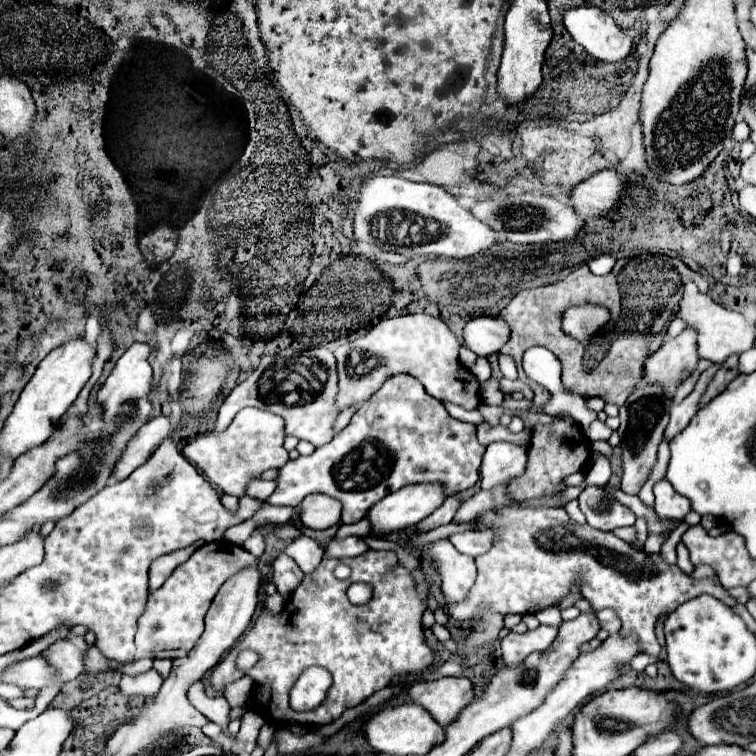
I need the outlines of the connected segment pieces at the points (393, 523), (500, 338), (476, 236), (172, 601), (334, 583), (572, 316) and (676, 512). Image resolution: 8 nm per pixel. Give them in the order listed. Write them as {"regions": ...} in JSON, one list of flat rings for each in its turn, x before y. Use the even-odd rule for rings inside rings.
{"regions":[[[403,486,401,490,373,504,367,510,365,518,371,524,373,536,387,536,415,526,417,522,427,518,443,500,445,494,441,494,441,486]],[[471,318,463,328,463,340,477,356,489,356,499,352,499,348,509,340,509,328,501,318]],[[369,176,363,178,357,194,357,210,353,216,353,232,359,240,367,230,369,234,387,244,393,252,403,256,447,256,469,258,495,244,495,234,471,216,469,210,457,204,457,200,443,188,433,184,417,184,397,176],[375,218,375,234,371,220]],[[217,540,197,548,191,558,177,566,173,574,163,582,163,586,149,596,149,604,138,622,137,643,140,648,149,647,147,652,138,652,140,659,183,658,203,634,203,618,209,610,209,604,221,584,243,570,245,566,256,566,258,558,251,556,241,546,229,540],[149,626,153,627,153,636,145,636]],[[369,550,355,558,341,558,339,564,351,568,347,580,337,580,333,570,337,564,325,568,325,560,315,572,307,574,297,586,293,596,285,602,281,614,273,616,267,610,261,612,253,628,227,652,227,656,215,666,211,684,215,690,223,690,225,684,243,676,251,676,255,682,254,709,260,714,269,712,275,720,295,720,303,726,331,724,343,714,343,708,355,708,373,692,385,688,393,676,419,672,433,662,433,652,425,642,421,616,427,606,425,596,429,592,429,580,419,568,409,572,397,566,395,552],[353,582,367,582,373,586,372,598,365,606,353,606,347,600,347,588],[243,650,255,650,259,662,251,670,237,668,237,656],[309,666,321,666,333,674,333,686,321,706,309,712,293,712,289,708,289,690,299,674]],[[585,304,565,310,563,332,575,340,587,340,593,334,597,334,607,322,609,322,609,312,605,312,603,306]],[[659,480,653,486,653,494,655,494,655,512,661,518,681,522,691,512,691,502,685,496,677,494,667,480]]]}

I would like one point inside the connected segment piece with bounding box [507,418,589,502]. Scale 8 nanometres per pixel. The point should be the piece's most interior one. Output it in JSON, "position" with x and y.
{"position":[556,451]}

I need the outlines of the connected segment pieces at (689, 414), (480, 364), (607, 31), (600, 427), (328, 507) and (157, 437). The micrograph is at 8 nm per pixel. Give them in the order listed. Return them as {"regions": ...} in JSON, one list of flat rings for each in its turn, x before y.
{"regions":[[[713,364,711,368,707,368,707,370,701,374,699,382,695,384,693,392,691,392,681,404,677,404,677,406,671,408,671,420,669,420,669,424,667,424,667,428,665,428,665,436,667,436,669,440,671,440,675,434,679,434,679,432,691,422,691,418,697,414,699,400,701,400,705,388,709,386,711,378,715,376,715,372,717,372,719,368,721,368,721,364]],[[477,358,475,364,469,366,467,370,469,370,469,372,471,372,479,382,485,382,485,380,491,378,491,366,489,366,487,358]],[[567,8,563,12,563,24,571,38,597,60,619,62,631,52,631,38,601,8]],[[595,420,595,422,591,422,591,426,583,428,583,434,585,434,587,440,609,440,609,436,613,434,613,430,607,424]],[[309,494,299,506,299,520,305,528,323,530,339,522,341,502,325,494]],[[165,416,153,418,145,426,141,426,137,430,137,434,129,440,123,454,119,456,119,460,111,472,111,478,117,482,125,480,137,466,141,466,153,454,153,450,157,450,159,442,165,436,169,436,175,428,177,428,177,424,173,424]]]}

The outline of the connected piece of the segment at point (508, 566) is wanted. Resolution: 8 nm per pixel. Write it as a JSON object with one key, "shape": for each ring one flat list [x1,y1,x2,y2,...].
{"shape":[[507,504,479,514,473,524,477,532,493,530,493,546,475,560,477,580,465,600,447,602,445,612,453,620,469,620,481,602,501,614,533,614,557,602,557,598,569,590,569,582,581,576,581,592,593,610,615,610,623,622,621,634,635,632,641,652,659,656,661,646,657,638,651,636,659,614,673,612,679,604,705,592,731,608,737,604,737,600,713,578,693,580,677,566,665,564,659,554,647,556,643,550,633,550,611,532,601,532,587,524,579,526,563,508]]}

